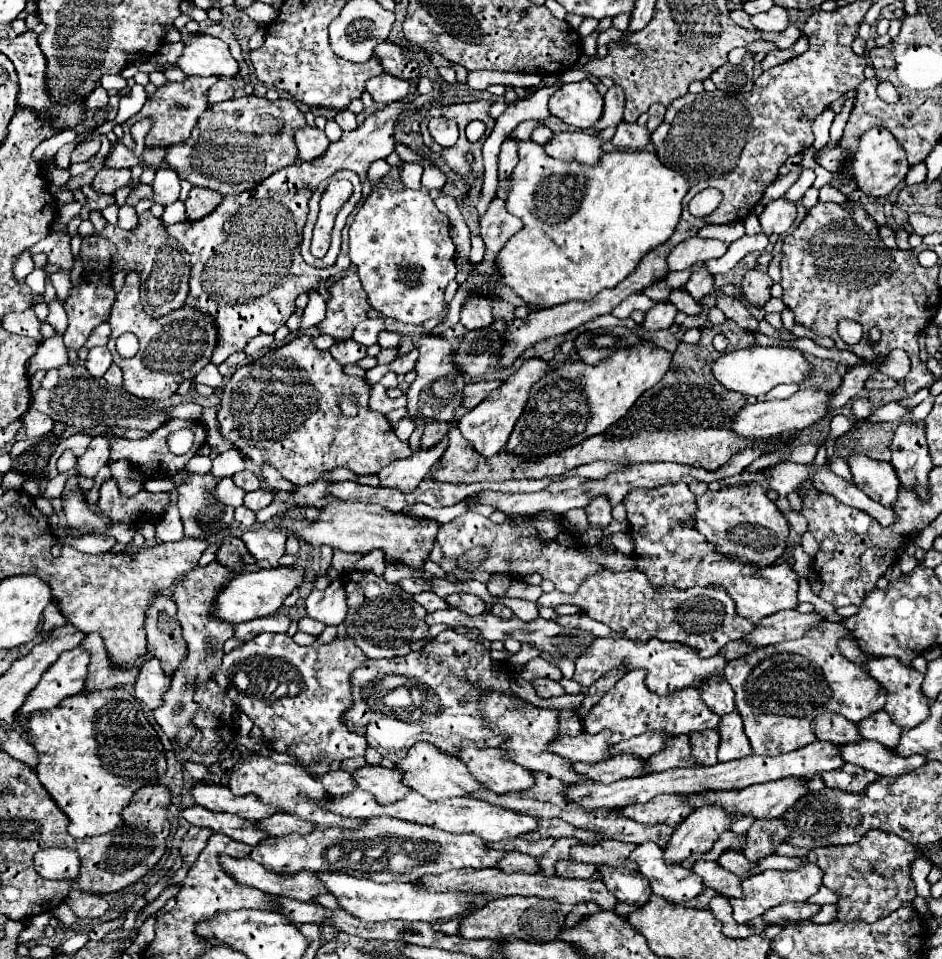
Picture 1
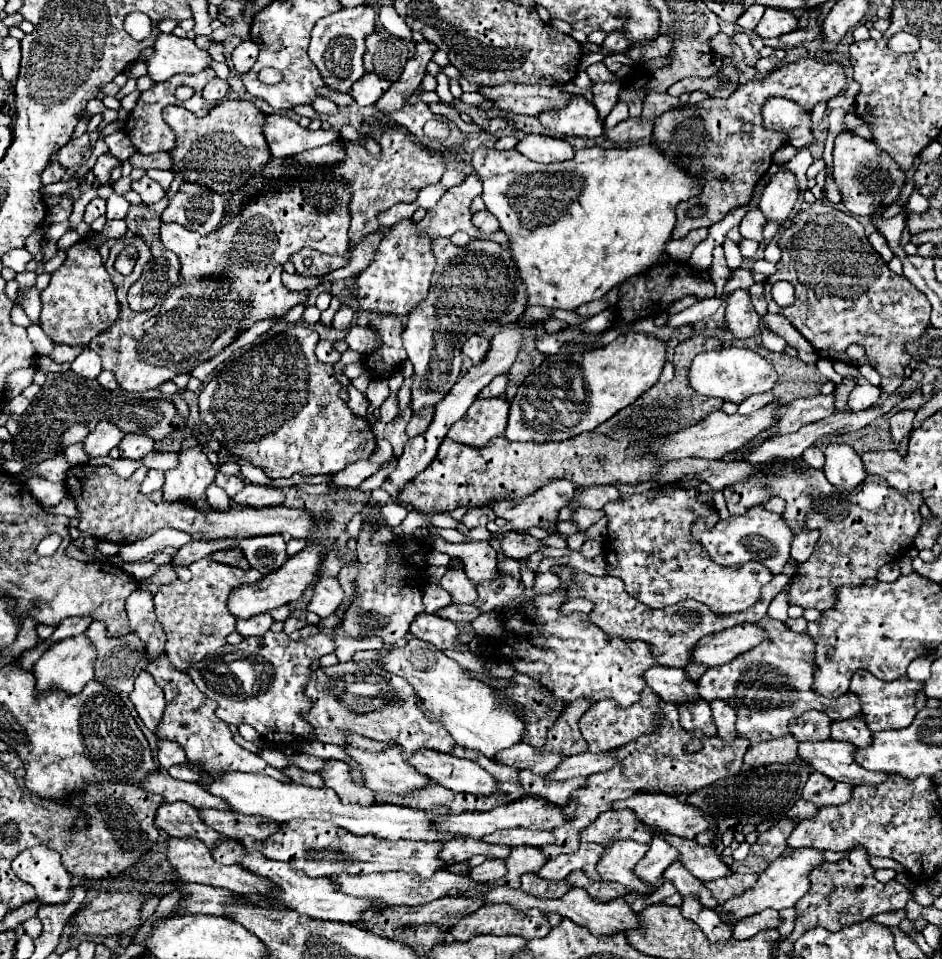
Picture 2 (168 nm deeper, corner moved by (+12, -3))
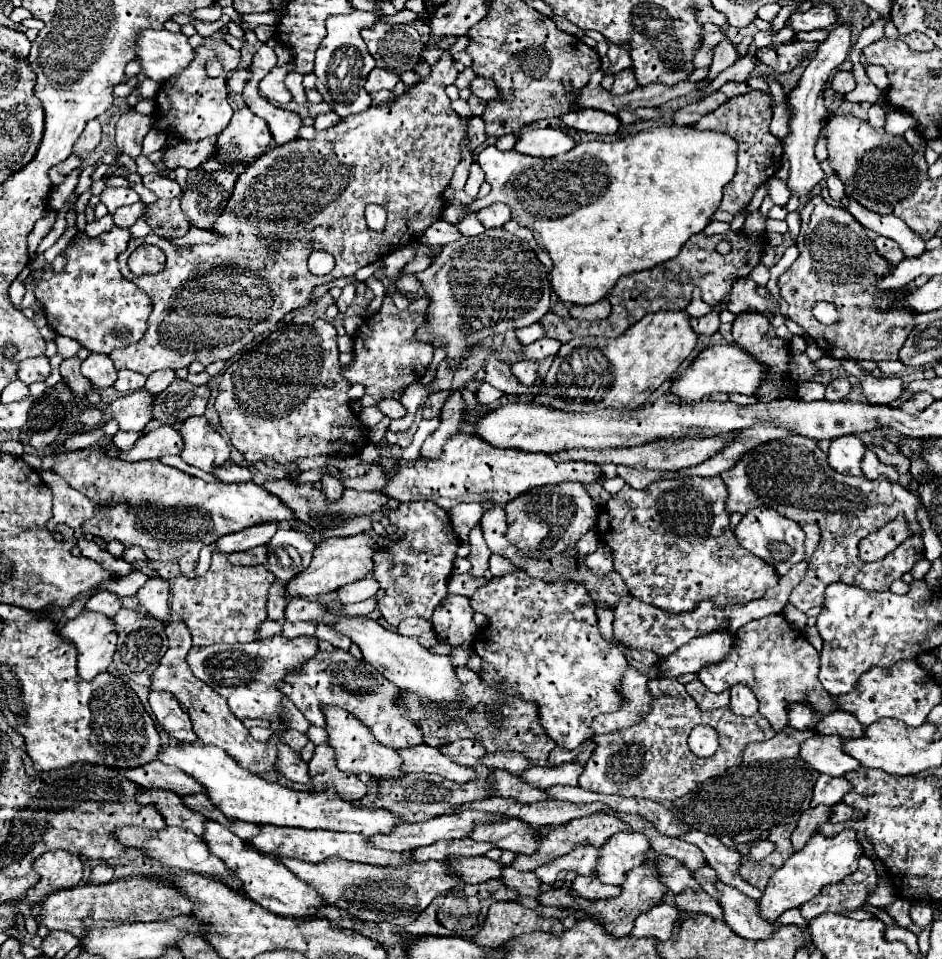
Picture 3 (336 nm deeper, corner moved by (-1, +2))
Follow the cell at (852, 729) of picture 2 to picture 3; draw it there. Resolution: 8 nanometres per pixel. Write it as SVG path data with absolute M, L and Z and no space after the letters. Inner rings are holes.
M834 711L830 715L824 715L816 723L816 733L818 735L838 735L842 739L854 739L862 735L864 727L854 719L854 715L848 715L844 711Z

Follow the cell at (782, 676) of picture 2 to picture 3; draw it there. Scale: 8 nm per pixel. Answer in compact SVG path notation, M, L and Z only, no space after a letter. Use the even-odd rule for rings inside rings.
M768 615L758 621L746 623L746 627L734 633L734 647L722 663L712 663L698 671L698 679L714 693L730 689L734 683L748 685L758 703L760 715L770 721L774 731L782 731L786 727L786 705L788 703L808 703L810 707L818 707L822 715L832 713L836 707L832 697L826 695L822 683L818 681L820 655L806 641L800 631L794 631L784 615Z

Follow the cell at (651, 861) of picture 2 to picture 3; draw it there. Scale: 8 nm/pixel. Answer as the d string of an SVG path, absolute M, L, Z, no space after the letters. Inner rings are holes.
M640 865L640 867L634 867L634 871L630 871L626 875L626 881L620 885L622 893L614 899L606 899L606 901L586 901L582 897L572 897L570 893L566 893L566 889L548 889L544 893L538 895L538 903L540 905L556 905L560 909L578 909L578 911L584 911L586 915L592 915L592 919L596 919L604 931L616 939L622 939L622 937L628 937L632 933L632 927L634 927L634 919L646 911L650 911L654 905L660 903L666 887L660 883L656 871L648 865Z

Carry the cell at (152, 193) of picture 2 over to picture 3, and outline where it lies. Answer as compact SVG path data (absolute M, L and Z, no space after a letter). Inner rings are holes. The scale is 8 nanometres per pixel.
M144 175L142 183L144 183L144 187L148 187L160 199L174 199L174 197L182 195L182 187L174 179L168 179L168 177Z

